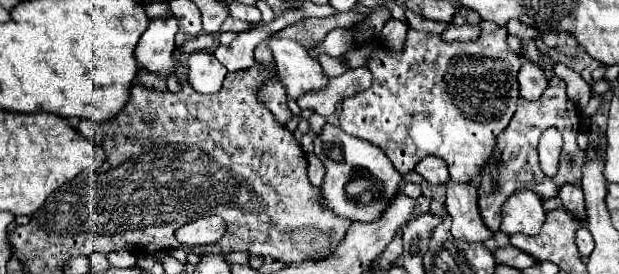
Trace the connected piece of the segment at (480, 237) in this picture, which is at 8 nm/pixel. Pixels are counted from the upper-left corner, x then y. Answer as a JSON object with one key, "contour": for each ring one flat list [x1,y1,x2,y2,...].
{"contour":[[449,181,447,183,445,207,447,207,449,215,453,217,451,231,457,239,463,239,469,243,475,243,475,241,483,243,495,235,495,233,491,233,491,229,485,227,483,217,479,215,477,199,479,199,479,195,471,181,467,181,467,183]]}

